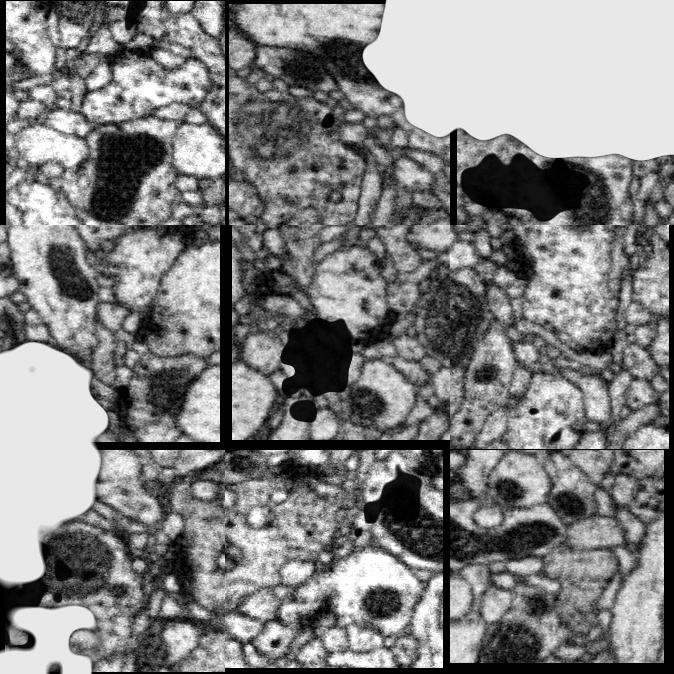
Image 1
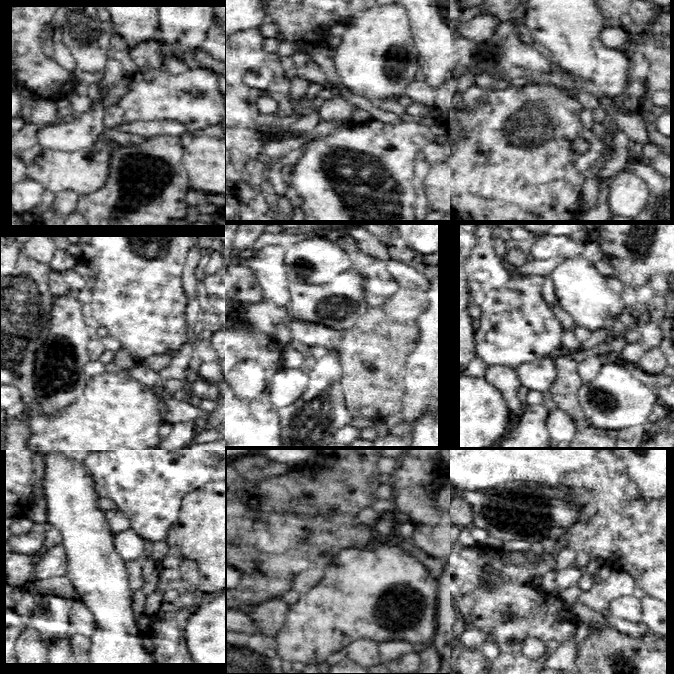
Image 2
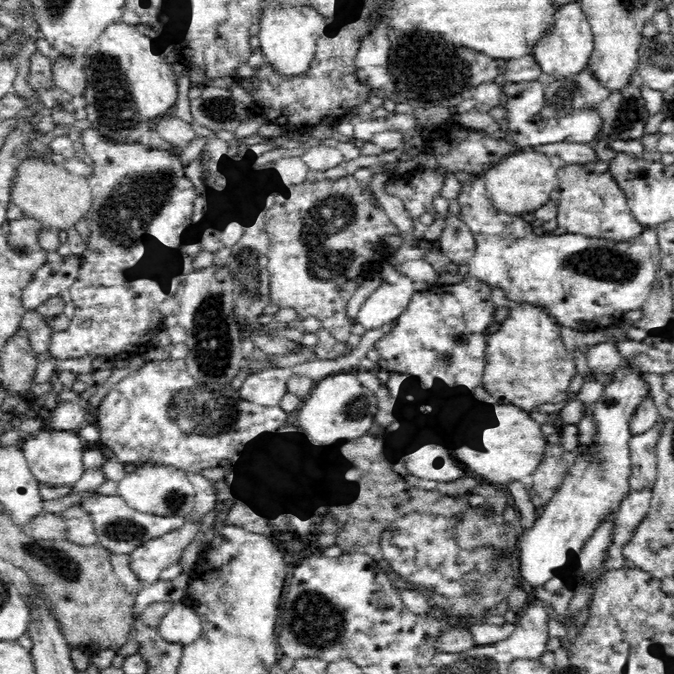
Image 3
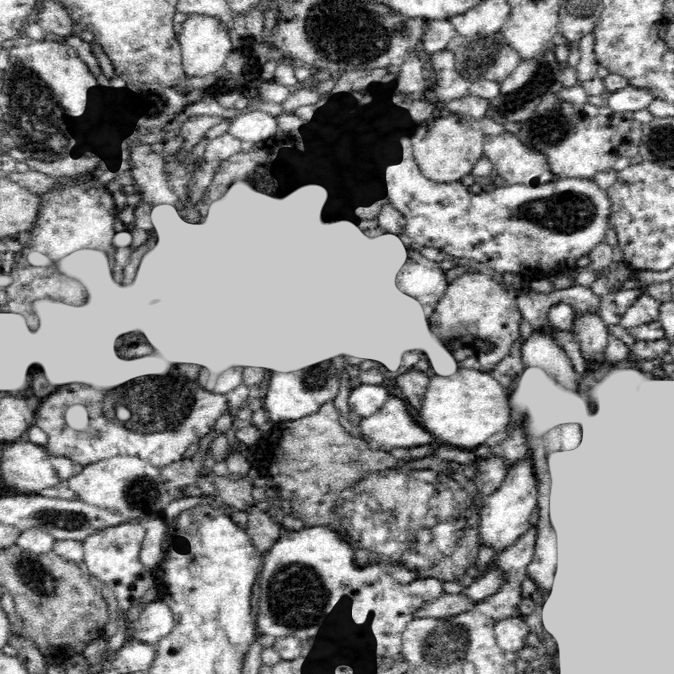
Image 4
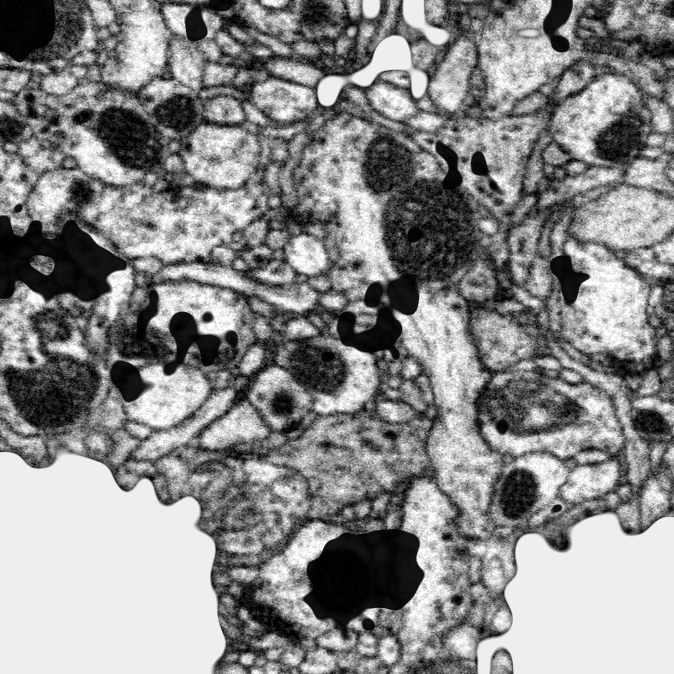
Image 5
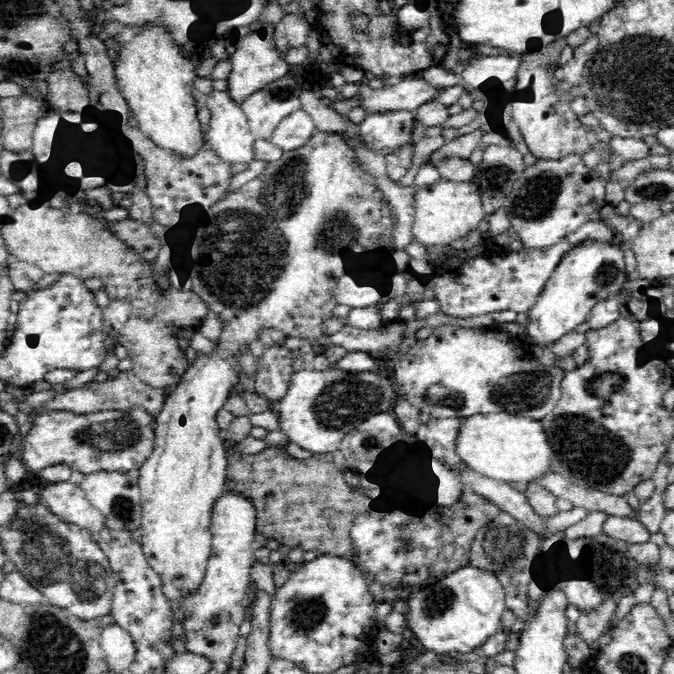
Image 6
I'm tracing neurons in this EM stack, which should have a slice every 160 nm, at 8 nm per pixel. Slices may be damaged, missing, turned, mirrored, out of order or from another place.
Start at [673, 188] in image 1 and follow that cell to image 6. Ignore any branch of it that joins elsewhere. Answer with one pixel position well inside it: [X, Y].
[58, 240]

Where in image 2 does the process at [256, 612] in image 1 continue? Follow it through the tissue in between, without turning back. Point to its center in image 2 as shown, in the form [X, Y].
[269, 617]

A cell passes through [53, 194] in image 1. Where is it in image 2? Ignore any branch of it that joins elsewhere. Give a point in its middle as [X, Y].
[561, 12]

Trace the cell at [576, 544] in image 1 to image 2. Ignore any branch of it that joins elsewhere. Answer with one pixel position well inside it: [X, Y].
[402, 306]

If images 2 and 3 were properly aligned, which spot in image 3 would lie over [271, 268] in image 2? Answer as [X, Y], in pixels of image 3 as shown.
[202, 503]

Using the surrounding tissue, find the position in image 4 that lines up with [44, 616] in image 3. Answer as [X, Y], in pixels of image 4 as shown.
[18, 622]

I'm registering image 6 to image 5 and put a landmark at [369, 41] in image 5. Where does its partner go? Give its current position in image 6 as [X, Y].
[308, 78]

